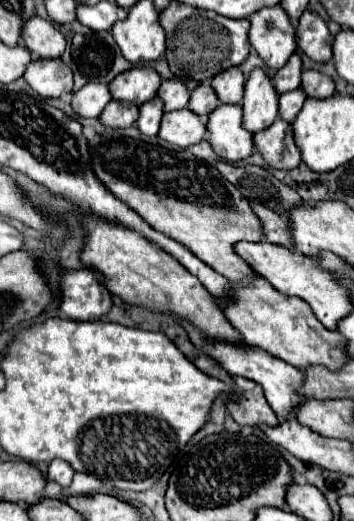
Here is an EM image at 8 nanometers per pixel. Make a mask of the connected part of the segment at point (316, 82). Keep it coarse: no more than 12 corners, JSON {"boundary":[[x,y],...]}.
{"boundary":[[315,69],[303,71],[301,87],[309,97],[335,93],[333,79]]}

